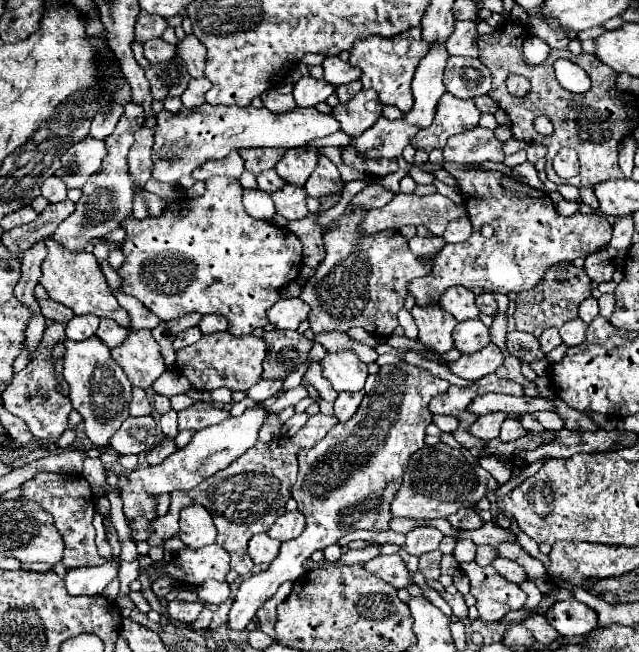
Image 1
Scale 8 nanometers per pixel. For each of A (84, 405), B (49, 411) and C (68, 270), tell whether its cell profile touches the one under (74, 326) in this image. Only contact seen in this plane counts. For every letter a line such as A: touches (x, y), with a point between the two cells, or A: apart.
A: touches (80, 340)
B: touches (64, 331)
C: touches (88, 314)

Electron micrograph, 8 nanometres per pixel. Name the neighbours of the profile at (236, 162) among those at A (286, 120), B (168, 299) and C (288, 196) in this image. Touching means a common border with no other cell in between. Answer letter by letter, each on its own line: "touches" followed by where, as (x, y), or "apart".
A: touches (213, 158)
B: touches (220, 175)
C: apart

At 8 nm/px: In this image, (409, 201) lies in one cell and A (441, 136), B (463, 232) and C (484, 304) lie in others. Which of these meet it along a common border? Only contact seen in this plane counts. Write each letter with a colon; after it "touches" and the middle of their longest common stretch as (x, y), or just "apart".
A: apart
B: touches (450, 221)
C: apart

